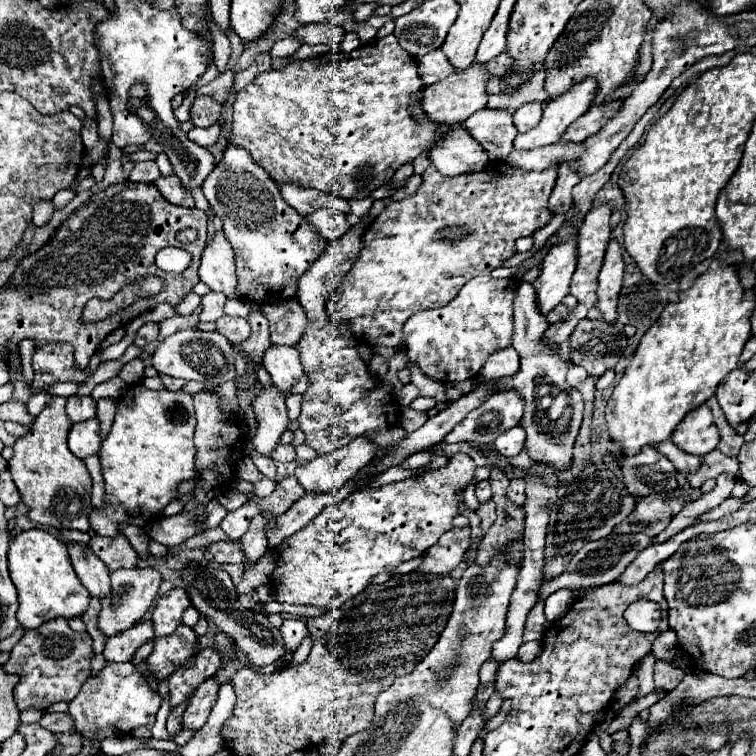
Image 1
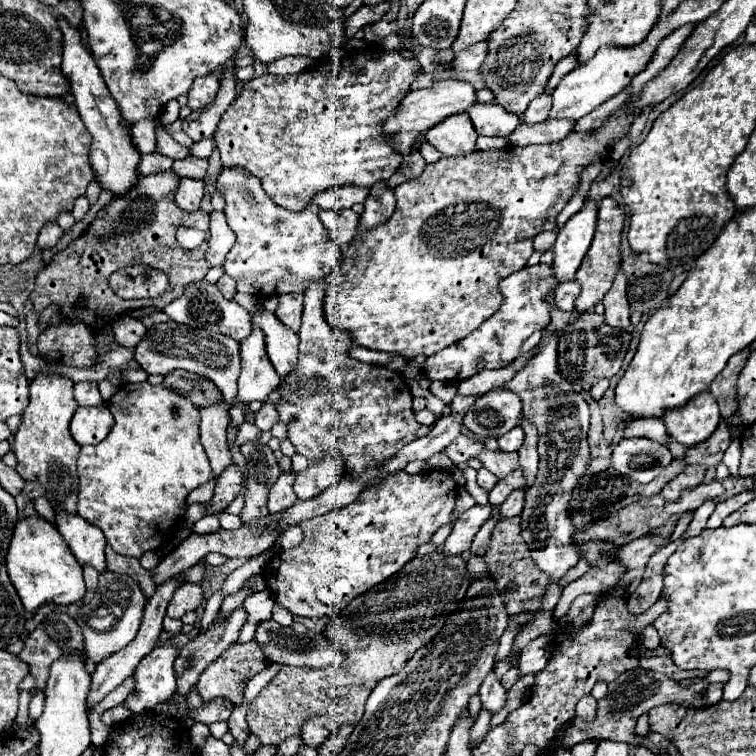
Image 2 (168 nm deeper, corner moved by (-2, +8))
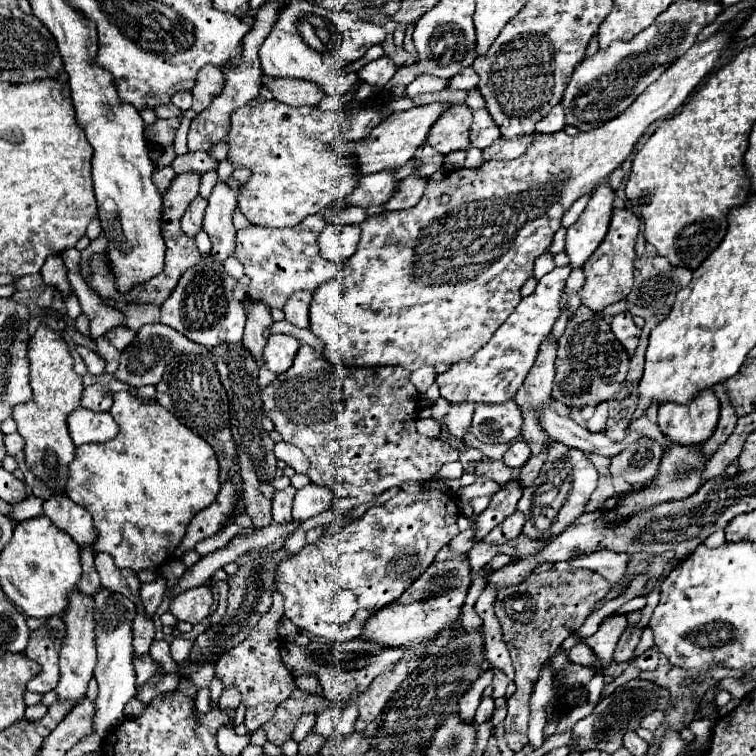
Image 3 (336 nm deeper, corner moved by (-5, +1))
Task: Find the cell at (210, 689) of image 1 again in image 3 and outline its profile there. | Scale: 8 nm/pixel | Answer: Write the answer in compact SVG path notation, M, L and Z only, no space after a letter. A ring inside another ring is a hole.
M275 593L271 609L259 619L249 637L243 643L235 645L233 649L225 651L215 663L215 675L221 679L221 683L225 687L235 685L241 691L243 703L247 705L245 725L249 731L257 731L261 725L265 725L273 717L273 711L283 701L287 701L295 689L295 677L287 671L281 659L283 641L277 633L277 623L281 617L283 617L283 597Z

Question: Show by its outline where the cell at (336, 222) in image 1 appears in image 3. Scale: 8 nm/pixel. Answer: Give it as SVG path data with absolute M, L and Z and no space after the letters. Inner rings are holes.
M327 225L317 237L321 257L337 265L343 265L345 259L349 259L355 253L359 235L359 225Z

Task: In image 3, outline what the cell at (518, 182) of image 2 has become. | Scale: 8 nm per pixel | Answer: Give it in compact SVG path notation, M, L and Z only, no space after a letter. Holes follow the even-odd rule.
M749 9L749 11L743 11L743 13L739 13L731 23L727 23L727 25L723 25L711 39L707 39L707 41L703 41L703 43L695 43L695 47L693 49L689 49L681 59L677 59L677 63L673 63L673 67L669 67L669 71L665 71L665 75L661 75L661 79L657 79L657 83L653 83L653 87L649 87L649 91L645 91L645 95L641 95L641 99L637 99L637 103L633 103L633 107L629 107L629 111L625 111L625 115L617 115L617 119L611 119L609 123L603 123L601 127L597 127L597 129L593 129L593 131L587 131L587 133L579 133L579 135L575 135L575 137L569 137L565 131L559 131L559 133L555 133L555 135L537 135L537 139L541 137L541 145L531 145L529 147L529 151L525 153L525 155L521 155L521 157L517 157L515 161L487 161L487 163L483 163L481 167L477 167L477 169L455 169L455 171L451 171L443 181L439 181L439 183L435 183L435 181L429 181L429 185L427 185L427 191L425 191L425 195L421 197L421 201L415 205L415 207L411 207L411 209L405 209L405 211L385 211L385 213L381 213L381 215L377 215L377 217L367 217L363 223L361 223L361 241L359 241L359 247L357 247L357 251L355 251L355 255L351 255L349 257L349 261L343 265L343 279L331 279L331 281L327 281L327 283L323 283L321 287L317 287L317 291L313 293L313 299L311 299L311 311L309 311L309 329L313 331L313 335L315 337L319 337L321 341L323 341L323 345L325 345L325 353L323 353L323 357L329 361L329 363L333 363L333 365L339 365L339 367L379 367L379 365L401 365L401 367L405 367L405 369L409 369L409 371L415 371L415 369L419 369L421 365L437 365L437 363L449 363L449 365L453 365L453 363L459 363L459 361L465 361L465 359L471 359L485 343L489 343L489 339L493 337L493 333L497 331L497 327L499 325L503 325L505 323L505 319L515 311L515 307L519 305L519 301L521 301L521 287L523 287L523 283L533 275L533 263L535 263L535 259L539 257L539 255L543 255L547 249L549 249L549 245L551 245L551 241L553 241L553 235L557 233L557 229L561 227L561 217L563 217L563 213L579 199L579 197L583 197L583 195L587 195L587 193L591 193L607 175L611 175L627 157L629 157L629 153L633 151L633 147L635 147L635 143L643 137L643 133L647 131L647 127L653 123L653 121L657 121L657 119L663 119L663 117L667 117L667 115L671 115L687 97L689 97L689 93L699 85L699 81L703 81L703 77L713 69L713 65L715 65L715 61L719 59L719 51L723 49L723 47L727 47L729 43L731 43L731 35L733 35L733 31L737 31L737 27L741 25L741 21L751 13L753 9ZM441 195L449 195L449 201L447 203L441 203Z

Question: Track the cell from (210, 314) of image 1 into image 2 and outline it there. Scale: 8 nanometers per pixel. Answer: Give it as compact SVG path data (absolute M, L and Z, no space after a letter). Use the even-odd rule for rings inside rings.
M224 274L224 276L218 280L218 290L222 292L222 296L224 296L226 300L232 300L234 294L236 294L236 282L234 282L230 276Z

